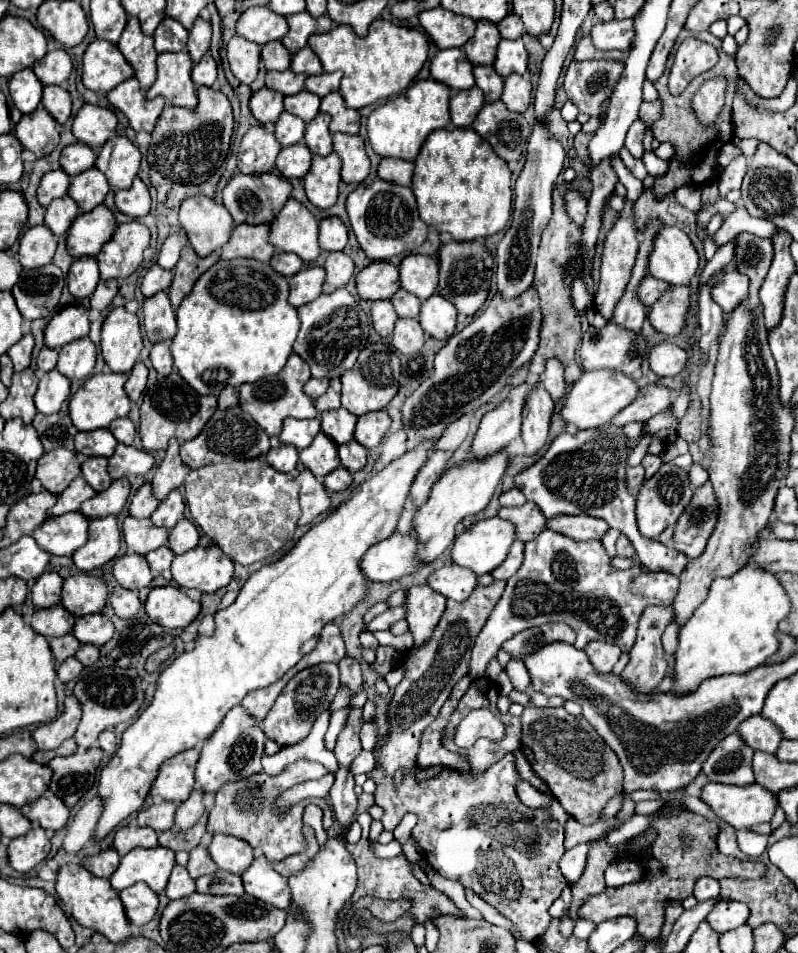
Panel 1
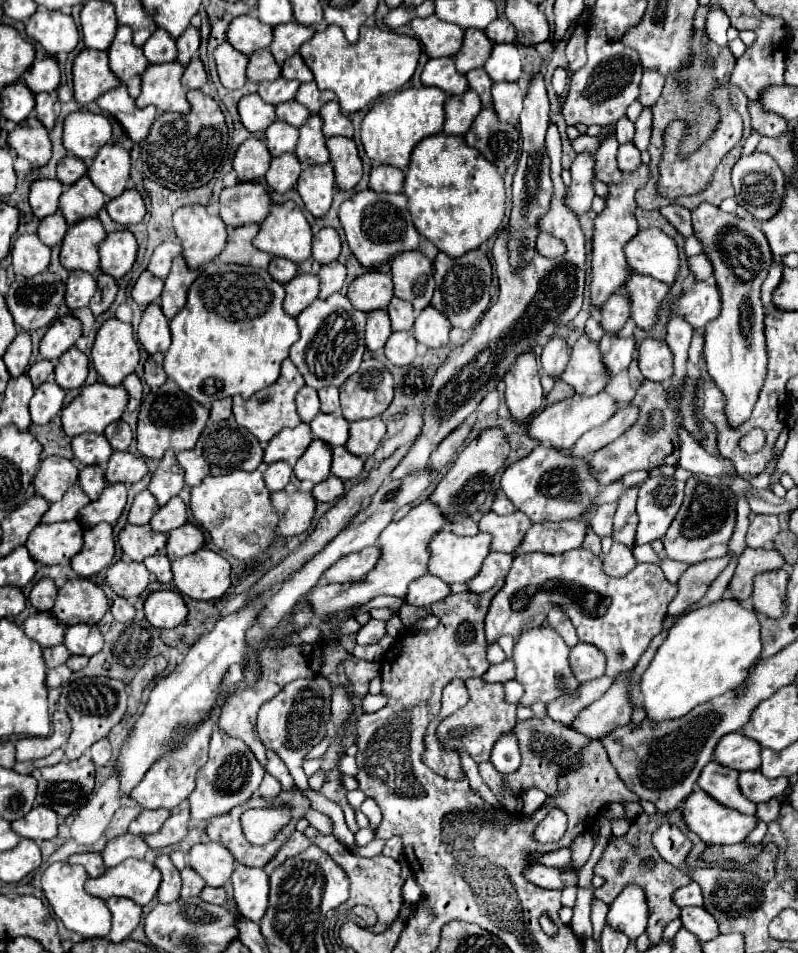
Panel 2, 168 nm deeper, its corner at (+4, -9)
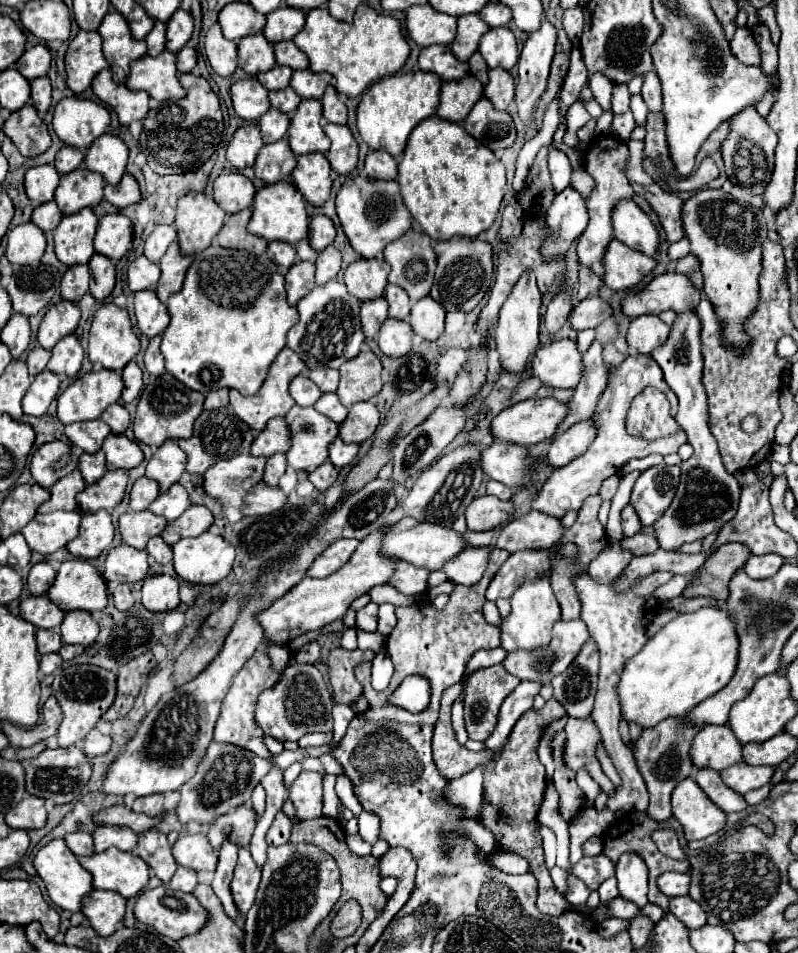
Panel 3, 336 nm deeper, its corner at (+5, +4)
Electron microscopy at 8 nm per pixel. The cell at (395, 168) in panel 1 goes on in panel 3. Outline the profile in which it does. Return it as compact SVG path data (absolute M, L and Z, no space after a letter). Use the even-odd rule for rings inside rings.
M371 150L365 158L365 172L373 180L395 180L397 178L397 162L391 154L383 150Z

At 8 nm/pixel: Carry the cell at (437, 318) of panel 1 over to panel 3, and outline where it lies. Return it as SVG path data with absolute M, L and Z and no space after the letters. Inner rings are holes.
M431 296L419 300L413 306L413 318L409 316L413 332L429 342L437 340L443 334L443 320L445 320L445 310Z

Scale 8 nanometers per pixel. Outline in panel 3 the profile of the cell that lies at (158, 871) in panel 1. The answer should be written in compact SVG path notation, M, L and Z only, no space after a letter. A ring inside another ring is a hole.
M107 848L101 854L81 856L79 864L91 872L95 890L113 890L123 898L135 896L149 882L149 866L131 852Z

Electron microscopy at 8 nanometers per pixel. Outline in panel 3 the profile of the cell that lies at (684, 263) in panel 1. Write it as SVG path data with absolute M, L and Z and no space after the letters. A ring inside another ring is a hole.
M631 198L617 202L611 218L613 218L615 238L619 238L633 250L657 258L659 232L649 220L649 216Z

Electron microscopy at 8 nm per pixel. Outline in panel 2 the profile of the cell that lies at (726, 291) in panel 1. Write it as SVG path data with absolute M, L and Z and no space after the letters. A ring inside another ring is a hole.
M710 275L706 281L694 283L690 291L672 303L672 311L684 315L694 330L703 336L706 325L720 315L720 307L720 289L714 275Z

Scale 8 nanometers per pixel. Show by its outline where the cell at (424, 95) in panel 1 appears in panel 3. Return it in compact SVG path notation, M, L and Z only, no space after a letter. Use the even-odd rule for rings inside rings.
M407 72L397 76L387 76L375 82L361 98L357 108L357 128L363 142L371 150L385 150L393 158L399 158L405 150L405 142L411 130L425 118L433 116L439 106L441 78L431 72Z

